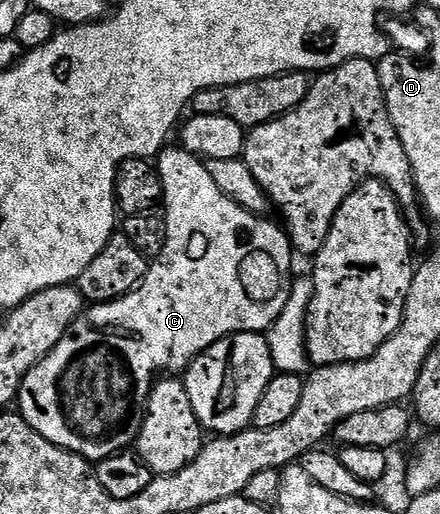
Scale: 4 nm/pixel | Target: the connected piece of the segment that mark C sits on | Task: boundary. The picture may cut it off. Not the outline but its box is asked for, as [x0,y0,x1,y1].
[18,148,294,464]

